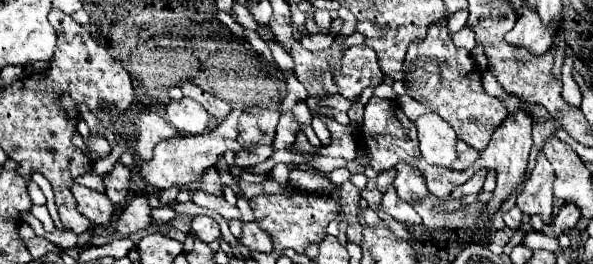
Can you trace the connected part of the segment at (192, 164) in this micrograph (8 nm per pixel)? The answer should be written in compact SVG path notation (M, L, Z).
M234 109L218 127L214 127L212 131L206 131L202 135L192 135L192 137L174 137L168 141L162 141L154 147L154 159L152 161L142 161L140 163L140 175L142 179L154 187L154 189L166 189L172 183L190 183L202 177L202 171L216 165L220 155L224 155L228 149L238 153L242 149L242 145L236 139L236 125L238 125L238 117L242 111Z

